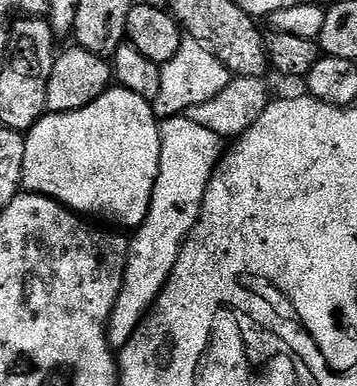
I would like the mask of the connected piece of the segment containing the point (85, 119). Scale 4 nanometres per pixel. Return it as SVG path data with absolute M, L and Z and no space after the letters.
M110 88L99 100L75 112L46 112L25 134L22 187L30 194L42 194L62 202L68 210L94 219L106 218L117 228L136 228L143 224L151 208L155 176L159 176L161 128L150 102L135 92Z

